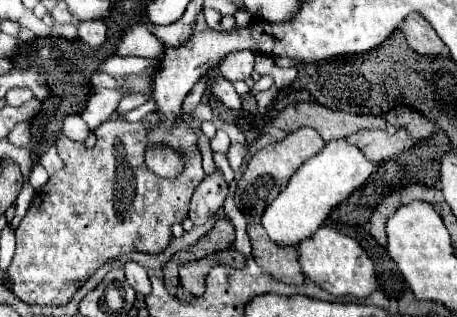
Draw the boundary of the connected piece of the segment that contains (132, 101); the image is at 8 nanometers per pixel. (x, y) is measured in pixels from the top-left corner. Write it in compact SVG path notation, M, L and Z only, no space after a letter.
M151 86L151 90L149 90L149 92L141 92L141 94L127 94L127 96L123 96L123 98L121 98L121 102L119 102L119 114L127 112L127 110L131 110L131 108L137 108L137 106L141 106L141 104L145 104L145 102L151 98L151 92L153 92L153 86Z

